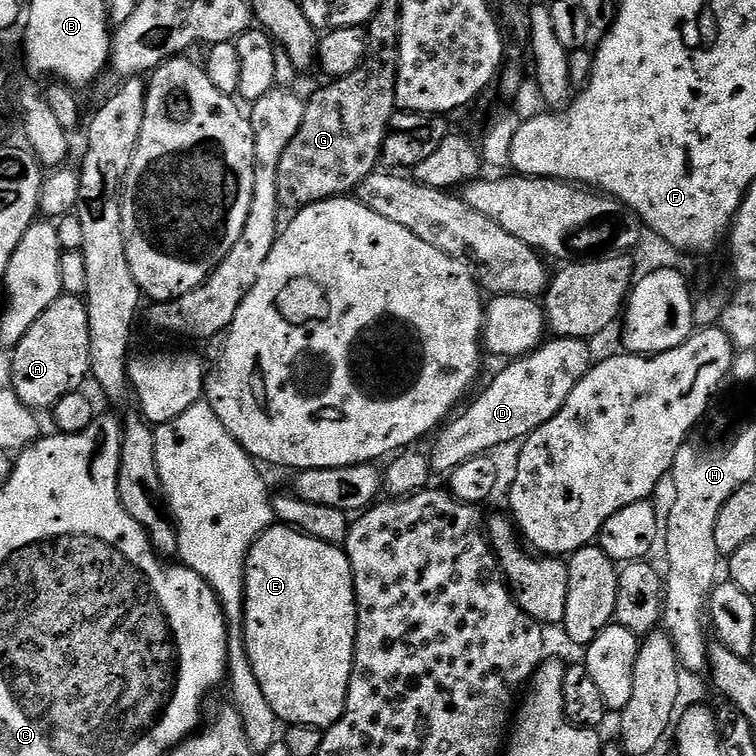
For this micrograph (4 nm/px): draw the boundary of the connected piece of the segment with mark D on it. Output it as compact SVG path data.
M552 338L535 352L505 364L508 365L485 386L484 393L461 416L453 415L439 429L440 437L430 448L433 473L450 473L470 458L491 453L491 448L515 445L538 430L538 426L550 422L550 418L562 410L566 398L570 398L570 390L574 390L588 373L589 345L583 340Z

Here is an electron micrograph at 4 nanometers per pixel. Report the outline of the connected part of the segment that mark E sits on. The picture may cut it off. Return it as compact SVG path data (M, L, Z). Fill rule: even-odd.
M273 523L271 528L264 531L252 544L250 554L246 558L244 567L244 645L246 654L250 658L250 666L254 666L254 678L258 678L258 686L262 686L262 694L266 694L266 702L278 714L278 718L285 725L305 724L311 728L327 730L337 724L342 718L348 687L352 677L352 663L356 649L356 591L352 581L352 563L348 561L348 553L343 547L327 544L318 538L308 536L296 528L289 528L286 524Z

